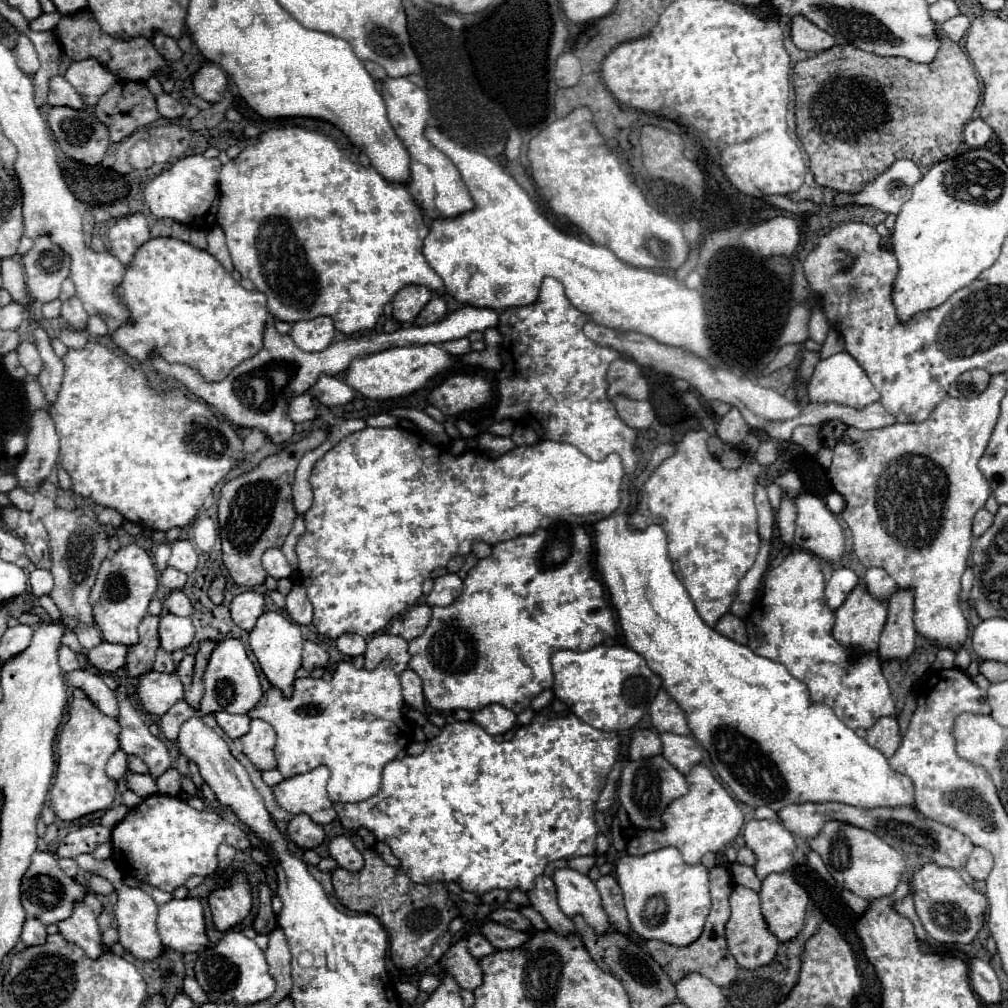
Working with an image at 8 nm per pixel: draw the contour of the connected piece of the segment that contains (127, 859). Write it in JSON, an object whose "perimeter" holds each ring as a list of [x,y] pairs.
{"perimeter":[[[156,793],[148,799],[144,799],[138,807],[130,809],[128,815],[124,817],[124,821],[114,827],[114,831],[112,831],[112,847],[114,847],[112,859],[124,877],[136,877],[144,883],[152,883],[154,887],[158,887],[162,891],[174,891],[176,887],[184,885],[184,881],[190,875],[206,877],[206,875],[214,873],[214,869],[218,867],[218,863],[216,863],[218,849],[216,847],[220,843],[228,843],[236,849],[250,849],[250,841],[248,841],[244,829],[240,829],[238,825],[224,821],[214,811],[196,811],[184,799]]]}

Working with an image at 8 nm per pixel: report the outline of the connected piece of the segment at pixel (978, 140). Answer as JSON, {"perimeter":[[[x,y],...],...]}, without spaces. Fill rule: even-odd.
{"perimeter":[[[976,117],[964,129],[964,143],[968,147],[972,147],[972,149],[980,149],[980,147],[984,147],[992,139],[992,135],[994,135],[992,127],[986,125],[980,117]]]}

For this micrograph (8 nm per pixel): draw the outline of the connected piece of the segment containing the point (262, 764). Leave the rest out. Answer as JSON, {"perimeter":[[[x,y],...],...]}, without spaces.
{"perimeter":[[[252,719],[250,731],[240,737],[244,745],[244,755],[250,759],[250,763],[260,771],[276,769],[276,757],[274,757],[274,741],[276,733],[270,723],[262,719]]]}

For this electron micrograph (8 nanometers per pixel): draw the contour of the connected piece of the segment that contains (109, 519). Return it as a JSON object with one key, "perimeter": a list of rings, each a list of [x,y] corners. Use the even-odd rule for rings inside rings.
{"perimeter":[[[102,509],[102,511],[100,511],[100,515],[98,515],[98,521],[100,521],[102,525],[120,527],[120,525],[122,525],[122,521],[124,521],[124,517],[122,517],[118,511],[114,511],[114,509]]]}

